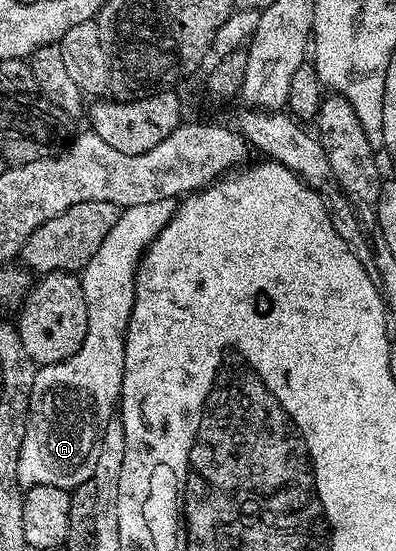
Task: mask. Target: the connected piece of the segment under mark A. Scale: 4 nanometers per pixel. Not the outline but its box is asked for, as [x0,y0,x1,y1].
[17,198,176,491]

